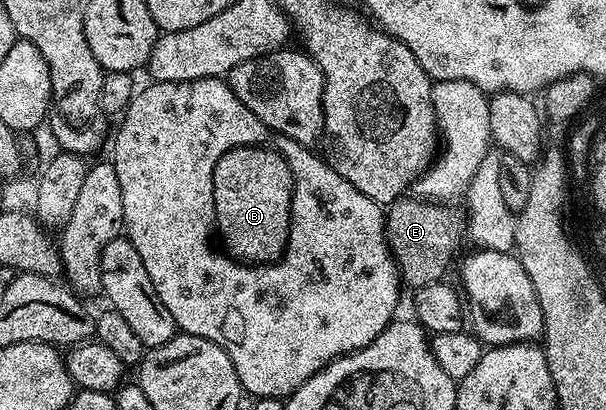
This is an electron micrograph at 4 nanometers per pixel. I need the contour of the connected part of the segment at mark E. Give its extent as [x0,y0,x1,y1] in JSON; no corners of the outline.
[386,194,468,289]

